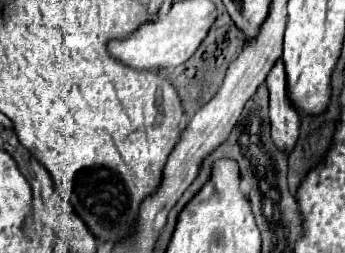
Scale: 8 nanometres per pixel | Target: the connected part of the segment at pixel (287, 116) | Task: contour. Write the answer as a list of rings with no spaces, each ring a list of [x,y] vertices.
[[[282,58],[276,60],[272,70],[268,72],[268,90],[270,90],[270,124],[272,124],[272,140],[284,152],[290,152],[298,138],[300,112],[294,108],[288,96],[288,82]]]

